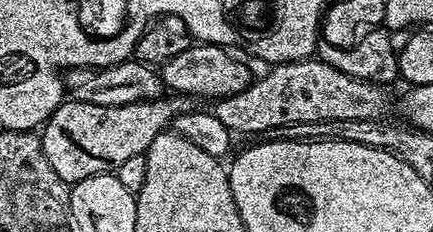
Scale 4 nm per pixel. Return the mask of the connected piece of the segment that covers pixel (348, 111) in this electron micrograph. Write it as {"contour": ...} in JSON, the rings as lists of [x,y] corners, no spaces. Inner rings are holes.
{"contour":[[[307,59],[304,61],[285,61],[282,65],[276,65],[267,68],[267,73],[262,78],[251,80],[250,86],[244,91],[240,91],[236,95],[228,95],[227,97],[217,98],[213,102],[212,111],[216,115],[216,119],[220,119],[220,123],[224,123],[224,127],[230,129],[231,134],[238,133],[262,133],[258,135],[269,134],[272,129],[283,129],[292,123],[320,123],[328,119],[368,119],[373,121],[383,116],[382,112],[386,109],[386,93],[387,90],[381,85],[373,85],[370,81],[361,81],[360,79],[352,79],[352,75],[344,75],[344,71],[336,71],[336,67],[332,67],[328,62],[321,59]]]}

